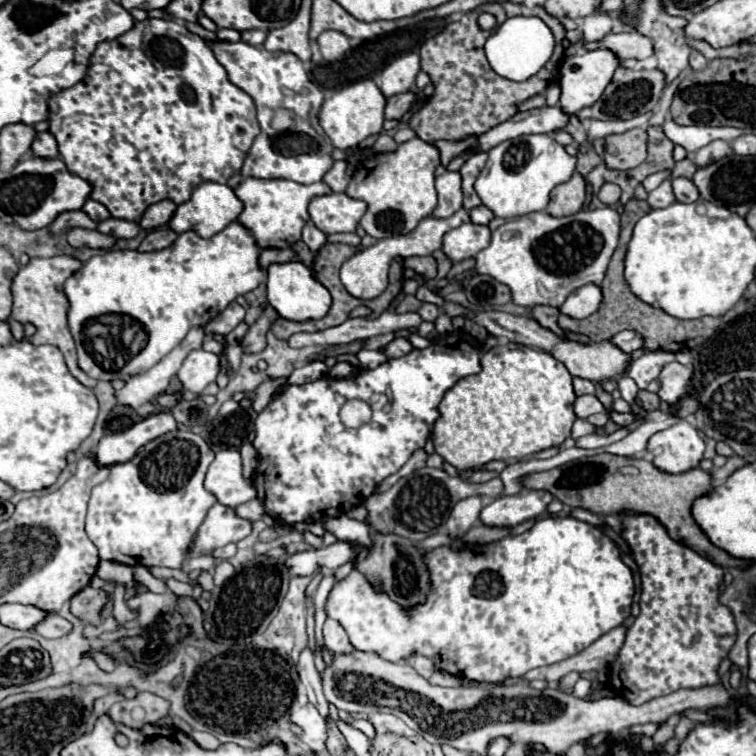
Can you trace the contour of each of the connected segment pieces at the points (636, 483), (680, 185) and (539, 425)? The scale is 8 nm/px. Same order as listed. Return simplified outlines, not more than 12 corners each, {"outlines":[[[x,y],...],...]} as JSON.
{"outlines":[[[613,454],[527,474],[599,516],[651,514],[673,540],[723,568],[743,564],[693,522],[711,476]],[[675,178],[673,192],[679,202],[699,200],[691,180]],[[503,340],[439,404],[457,470],[559,446],[573,376]]]}

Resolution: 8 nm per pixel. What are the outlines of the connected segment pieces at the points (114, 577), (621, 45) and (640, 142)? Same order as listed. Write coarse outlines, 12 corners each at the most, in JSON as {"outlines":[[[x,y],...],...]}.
{"outlines":[[[99,562],[97,576],[133,586],[133,568],[119,562]],[[639,32],[609,34],[587,50],[605,46],[621,60],[653,56],[653,40]],[[647,132],[605,138],[603,160],[629,170],[647,158]]]}

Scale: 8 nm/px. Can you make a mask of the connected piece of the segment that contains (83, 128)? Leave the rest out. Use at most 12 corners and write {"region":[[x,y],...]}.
{"region":[[179,22],[49,98],[69,172],[139,222],[225,184],[251,96]]}

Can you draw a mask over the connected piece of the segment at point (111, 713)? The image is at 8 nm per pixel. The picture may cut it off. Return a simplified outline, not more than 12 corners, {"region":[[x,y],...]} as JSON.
{"region":[[145,692],[115,702],[113,722],[141,730],[169,710],[167,700]]}

